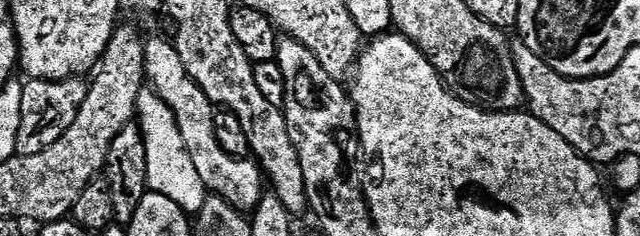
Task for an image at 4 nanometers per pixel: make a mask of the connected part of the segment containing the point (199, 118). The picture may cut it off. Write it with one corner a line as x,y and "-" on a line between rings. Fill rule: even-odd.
150,37
146,41
145,77
152,89
171,108
191,156
191,164
195,164
195,172
199,172
199,180
203,180
206,191
227,200
227,204
231,204
236,210
252,212
261,203
262,194
266,193
267,179
252,157
233,158
223,150
219,140
215,138
215,107
203,88
191,78
187,68
183,68
183,60
170,39
168,42
165,38

